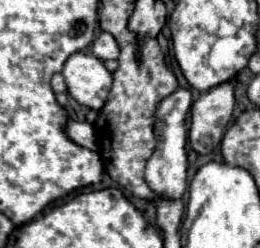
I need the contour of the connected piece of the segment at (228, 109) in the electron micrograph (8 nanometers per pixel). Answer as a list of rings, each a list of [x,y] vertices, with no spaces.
[[[235,79],[221,83],[205,93],[191,107],[191,147],[197,153],[209,153],[221,143],[225,127],[235,107]]]

